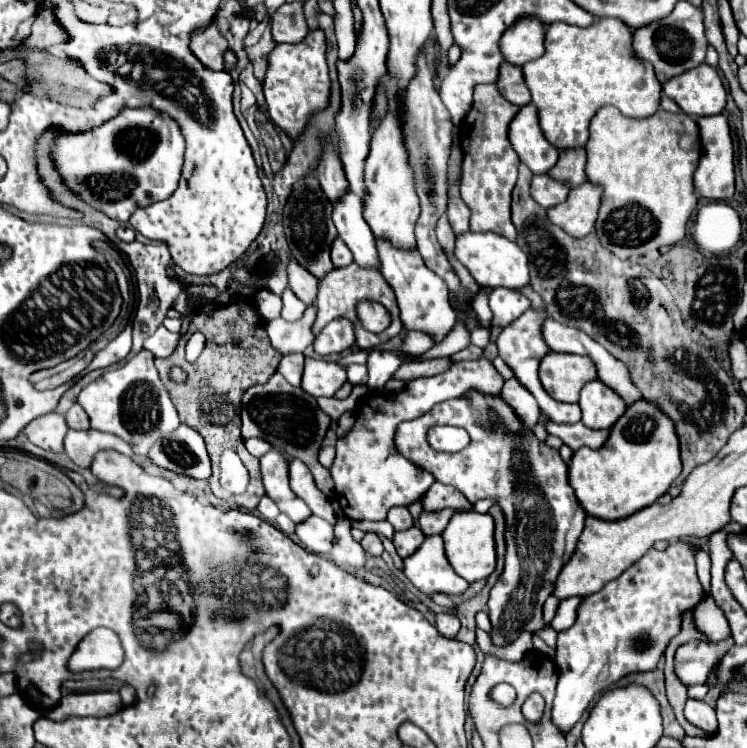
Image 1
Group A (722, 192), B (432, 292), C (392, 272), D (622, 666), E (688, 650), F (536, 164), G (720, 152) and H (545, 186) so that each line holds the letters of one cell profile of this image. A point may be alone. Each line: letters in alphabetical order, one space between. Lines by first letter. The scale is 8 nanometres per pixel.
A G
B C
D
E
F
H

